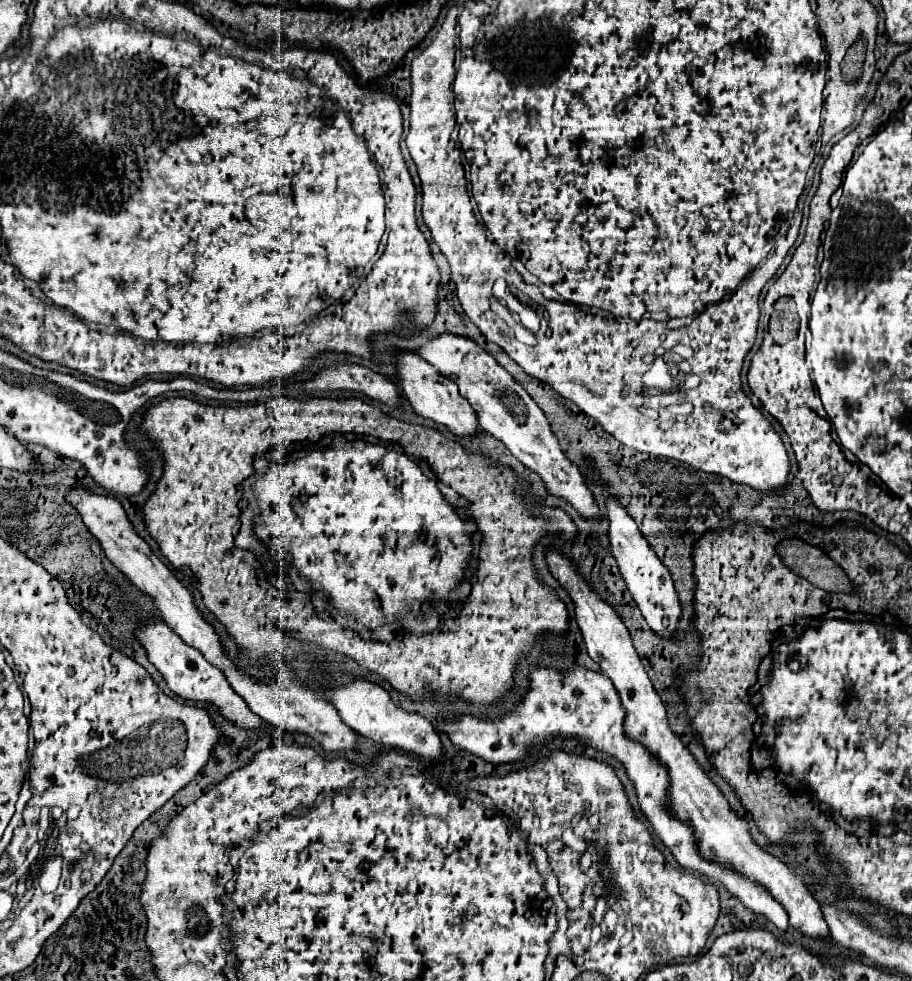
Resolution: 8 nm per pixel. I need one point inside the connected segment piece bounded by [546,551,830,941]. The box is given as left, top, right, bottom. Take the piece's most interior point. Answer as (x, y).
(722, 837)

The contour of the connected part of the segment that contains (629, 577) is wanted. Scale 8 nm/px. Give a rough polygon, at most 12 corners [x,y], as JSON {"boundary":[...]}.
{"boundary":[[616,495],[608,541],[648,625],[670,635],[680,617],[672,577]]}

